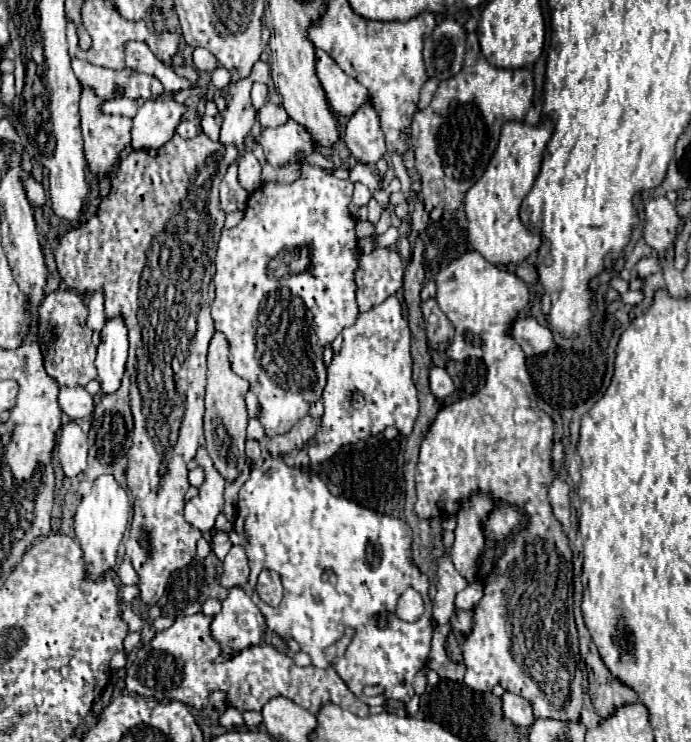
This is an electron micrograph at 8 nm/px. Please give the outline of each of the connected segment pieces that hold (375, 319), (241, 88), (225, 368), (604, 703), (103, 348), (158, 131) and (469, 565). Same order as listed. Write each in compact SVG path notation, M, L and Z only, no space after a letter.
M392 295L368 313L360 313L356 323L332 341L332 349L334 359L328 365L328 383L322 393L324 415L320 423L325 459L315 459L313 463L324 462L342 445L358 443L360 439L382 433L386 427L396 427L402 435L410 435L418 417L418 397L412 381L410 329L402 317L400 301Z
M240 79L240 81L230 83L228 87L230 101L224 113L220 113L220 121L222 121L220 143L222 145L236 145L236 147L244 145L244 139L256 121L256 111L250 103L250 89L252 89L250 79Z
M216 333L208 349L208 383L206 383L206 415L204 415L204 433L206 449L214 461L218 473L226 483L234 483L236 477L246 467L244 443L246 443L246 425L248 413L244 405L244 395L248 391L248 381L232 373L228 363L228 341L224 333Z
M594 643L590 645L590 653L586 657L586 669L588 669L588 691L590 691L590 699L592 705L596 707L596 713L600 715L600 719L610 717L620 705L628 705L628 703L636 703L638 695L622 685L602 663Z
M122 317L106 321L100 333L96 369L104 393L114 393L120 387L128 359L128 331Z
M174 99L170 101L146 101L136 117L132 119L132 139L130 145L132 149L158 149L176 131L176 125L180 123L186 107L176 103Z
M476 493L464 503L462 511L456 517L458 521L454 529L456 541L452 545L450 557L454 567L468 583L476 583L476 561L480 551L484 549L482 523L492 509L494 509L494 501L488 495Z

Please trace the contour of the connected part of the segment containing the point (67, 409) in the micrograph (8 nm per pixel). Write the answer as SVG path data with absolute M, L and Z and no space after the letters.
M62 387L58 403L70 419L84 419L94 411L92 395L84 387Z

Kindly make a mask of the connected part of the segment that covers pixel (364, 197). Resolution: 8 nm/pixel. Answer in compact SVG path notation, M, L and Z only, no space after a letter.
M354 183L354 193L352 193L350 207L348 207L348 209L352 209L352 215L354 215L362 205L366 205L366 203L370 201L370 197L372 197L372 193L370 193L370 189L368 189L366 185Z

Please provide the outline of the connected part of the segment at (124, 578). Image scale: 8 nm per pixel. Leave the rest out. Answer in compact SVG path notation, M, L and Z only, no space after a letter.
M122 561L122 565L118 567L118 577L124 585L136 585L138 583L138 575L136 575L130 561Z

